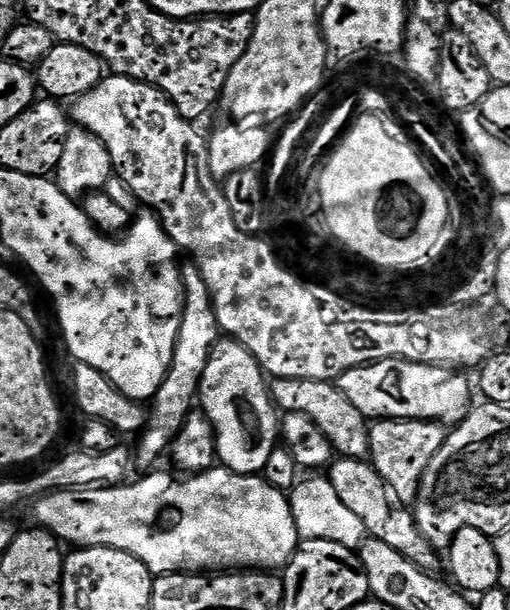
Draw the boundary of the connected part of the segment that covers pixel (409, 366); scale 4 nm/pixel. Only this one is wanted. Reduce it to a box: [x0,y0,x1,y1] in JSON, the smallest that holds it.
[338,359,470,427]

